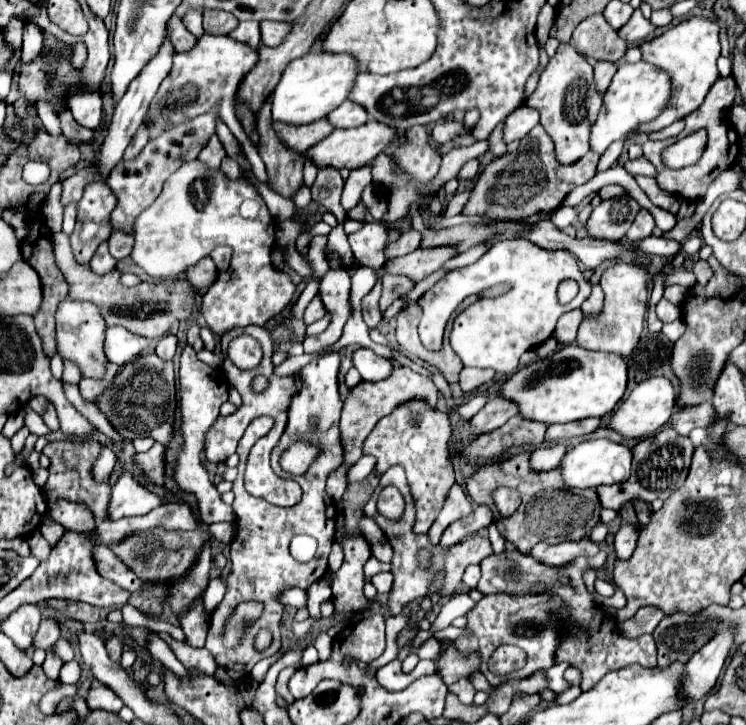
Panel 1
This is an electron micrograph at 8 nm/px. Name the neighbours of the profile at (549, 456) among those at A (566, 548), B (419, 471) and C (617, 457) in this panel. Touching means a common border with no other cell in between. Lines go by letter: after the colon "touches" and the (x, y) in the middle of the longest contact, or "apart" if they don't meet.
A: apart
B: apart
C: touches (563, 457)

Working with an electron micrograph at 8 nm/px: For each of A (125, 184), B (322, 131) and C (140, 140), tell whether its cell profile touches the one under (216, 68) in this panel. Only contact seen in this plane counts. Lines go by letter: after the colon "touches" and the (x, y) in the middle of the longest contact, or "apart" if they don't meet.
A: touches (198, 115)
B: apart
C: touches (150, 127)

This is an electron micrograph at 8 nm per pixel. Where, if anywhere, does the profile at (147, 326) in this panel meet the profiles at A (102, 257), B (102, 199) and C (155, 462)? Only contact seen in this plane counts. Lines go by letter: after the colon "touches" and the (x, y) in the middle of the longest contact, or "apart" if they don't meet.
A: touches (99, 273)
B: touches (73, 254)
C: apart

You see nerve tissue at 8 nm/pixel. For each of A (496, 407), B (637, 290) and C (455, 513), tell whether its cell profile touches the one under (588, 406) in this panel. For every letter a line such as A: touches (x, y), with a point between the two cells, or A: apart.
A: touches (509, 399)
B: touches (600, 350)
C: apart

